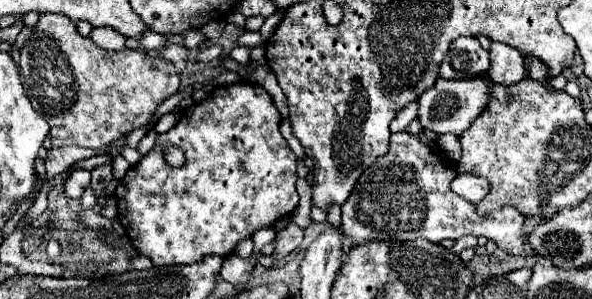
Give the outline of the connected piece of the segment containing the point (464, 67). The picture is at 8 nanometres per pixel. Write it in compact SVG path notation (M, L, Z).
M458 37L454 45L450 45L442 65L440 77L444 79L466 79L478 77L486 73L490 67L488 51L482 49L476 37Z

